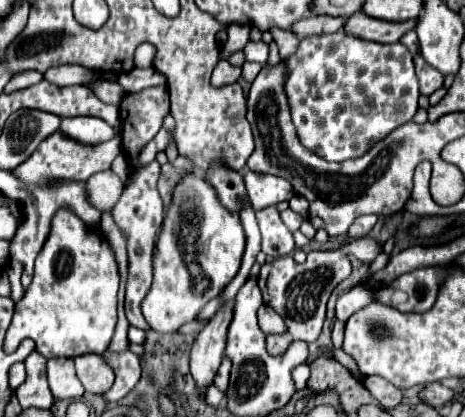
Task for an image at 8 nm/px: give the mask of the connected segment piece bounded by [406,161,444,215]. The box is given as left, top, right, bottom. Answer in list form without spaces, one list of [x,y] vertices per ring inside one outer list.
[[[424,161],[416,167],[416,171],[414,171],[414,189],[412,189],[410,199],[406,201],[406,211],[416,213],[416,215],[428,215],[428,211],[444,211],[444,207],[436,205],[434,199],[430,197],[430,191],[428,191],[430,171],[432,171],[430,161]]]

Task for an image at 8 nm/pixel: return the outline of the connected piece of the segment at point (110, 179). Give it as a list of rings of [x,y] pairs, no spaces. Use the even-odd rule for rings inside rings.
[[[102,171],[96,173],[94,177],[90,177],[86,181],[86,197],[90,205],[96,205],[96,209],[100,209],[102,213],[110,211],[118,197],[122,195],[122,181],[116,177],[114,171]]]

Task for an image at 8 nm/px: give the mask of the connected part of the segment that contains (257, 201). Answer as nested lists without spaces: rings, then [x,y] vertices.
[[[244,169],[244,185],[254,211],[278,205],[280,201],[290,201],[294,195],[292,185],[284,177],[264,175],[250,169]]]

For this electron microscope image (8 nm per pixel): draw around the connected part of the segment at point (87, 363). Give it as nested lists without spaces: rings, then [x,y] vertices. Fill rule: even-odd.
[[[80,355],[74,359],[76,375],[84,389],[92,395],[104,395],[114,383],[114,371],[102,357]]]

